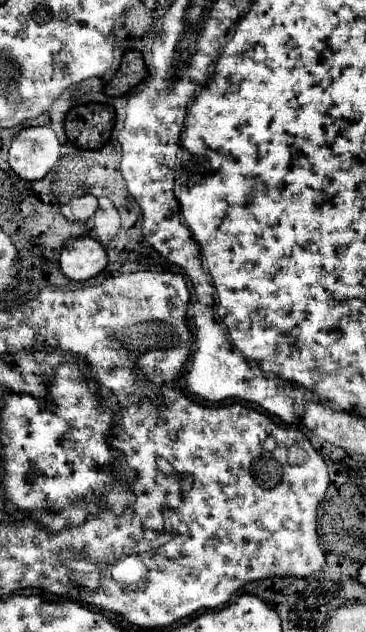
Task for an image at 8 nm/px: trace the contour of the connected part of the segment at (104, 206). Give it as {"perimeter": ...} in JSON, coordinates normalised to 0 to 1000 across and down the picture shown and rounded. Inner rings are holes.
{"perimeter":[[[292,312],[270,315],[270,331],[265,331],[254,350],[260,350],[260,369],[265,369],[260,378],[276,388],[292,388],[320,372],[320,366],[331,359],[325,337],[320,337],[314,324]]]}

